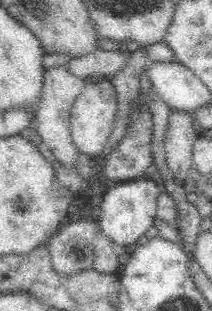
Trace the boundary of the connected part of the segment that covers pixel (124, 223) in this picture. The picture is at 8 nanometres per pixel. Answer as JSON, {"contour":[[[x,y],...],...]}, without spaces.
{"contour":[[[139,176],[135,179],[113,182],[100,206],[99,231],[104,233],[118,248],[134,243],[152,227],[152,220],[157,216],[157,198],[162,191],[157,177],[144,179]]]}

